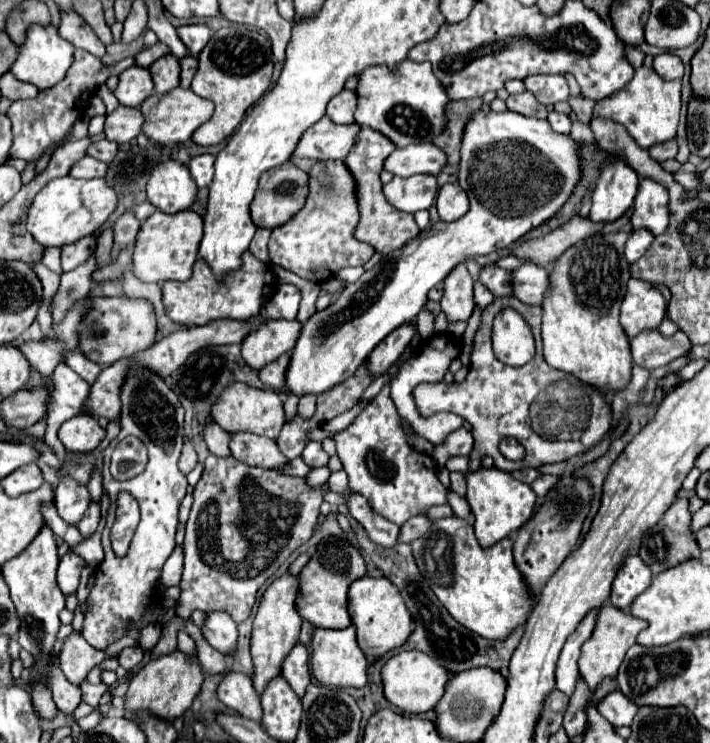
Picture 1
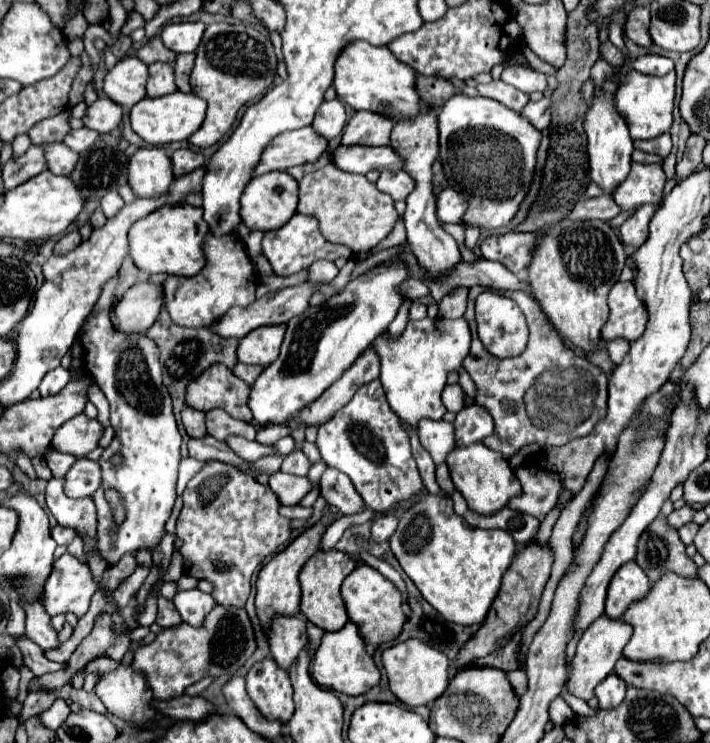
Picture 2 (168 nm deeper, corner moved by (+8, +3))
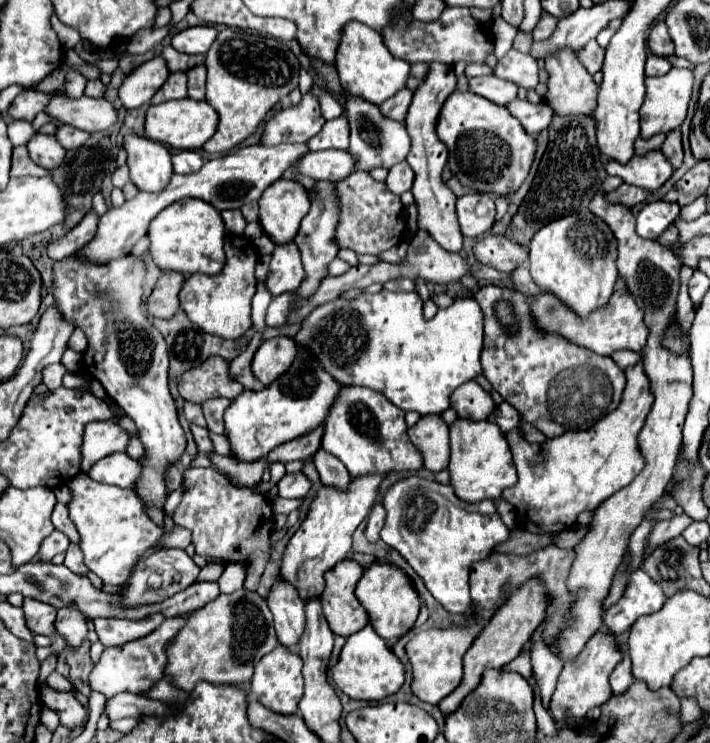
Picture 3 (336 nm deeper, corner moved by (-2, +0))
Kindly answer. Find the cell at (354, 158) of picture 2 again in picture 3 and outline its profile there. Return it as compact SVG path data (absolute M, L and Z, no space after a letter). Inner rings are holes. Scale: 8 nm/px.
M326 149L304 155L304 159L300 159L298 163L298 169L300 173L318 181L342 181L350 173L358 171L356 165L358 159L354 159L354 155L350 155L348 149Z

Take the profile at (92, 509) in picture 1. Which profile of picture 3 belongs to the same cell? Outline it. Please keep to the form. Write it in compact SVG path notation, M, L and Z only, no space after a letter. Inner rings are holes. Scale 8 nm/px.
M54 531L44 543L42 549L38 553L38 557L34 561L52 561L54 555L58 553L66 553L66 549L70 547L70 539L62 533L62 531Z

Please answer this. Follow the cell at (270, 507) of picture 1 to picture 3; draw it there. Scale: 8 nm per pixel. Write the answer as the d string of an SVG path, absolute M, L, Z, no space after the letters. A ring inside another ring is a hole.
M186 469L184 483L186 493L174 513L174 523L192 531L196 555L222 559L224 565L238 563L246 567L244 589L256 591L272 551L270 531L274 529L274 511L270 501L252 489L232 485L214 469Z

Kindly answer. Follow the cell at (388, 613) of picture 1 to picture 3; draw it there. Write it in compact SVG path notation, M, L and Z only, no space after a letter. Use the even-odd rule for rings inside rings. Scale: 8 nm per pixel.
M372 563L368 569L364 569L364 575L356 585L356 597L366 609L370 625L382 639L406 635L418 617L420 601L414 587L410 585L410 579L396 565L390 563Z

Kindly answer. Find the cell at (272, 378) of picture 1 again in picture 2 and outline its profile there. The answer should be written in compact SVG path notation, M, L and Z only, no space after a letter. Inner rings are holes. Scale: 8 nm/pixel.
M236 364L234 368L232 368L232 372L240 378L240 380L244 380L246 384L252 384L252 380L256 380L256 376L262 372L264 368L256 368L256 366L248 366L248 364Z

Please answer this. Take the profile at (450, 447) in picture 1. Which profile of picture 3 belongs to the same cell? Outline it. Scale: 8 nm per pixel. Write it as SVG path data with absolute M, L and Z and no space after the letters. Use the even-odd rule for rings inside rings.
M422 415L420 421L408 429L410 441L418 447L424 457L426 469L440 473L448 467L450 445L448 445L448 425L438 415Z

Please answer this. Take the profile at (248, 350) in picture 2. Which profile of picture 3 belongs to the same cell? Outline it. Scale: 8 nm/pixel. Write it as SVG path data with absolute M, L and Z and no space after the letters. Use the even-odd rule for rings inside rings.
M278 335L260 343L252 359L252 371L264 385L270 385L290 367L294 357L296 357L294 339Z

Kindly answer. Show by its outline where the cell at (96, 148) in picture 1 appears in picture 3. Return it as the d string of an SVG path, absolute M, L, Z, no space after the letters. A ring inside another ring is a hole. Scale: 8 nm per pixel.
M58 127L56 139L66 147L66 149L74 149L74 147L82 147L82 143L86 143L86 139L90 139L90 135L86 131L74 129L74 127Z

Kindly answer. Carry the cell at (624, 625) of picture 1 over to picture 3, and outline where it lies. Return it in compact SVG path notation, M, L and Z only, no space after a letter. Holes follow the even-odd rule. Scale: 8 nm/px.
M610 631L594 633L586 643L584 651L578 655L578 659L574 663L566 663L558 677L558 685L550 701L550 709L556 721L564 721L566 713L572 717L584 717L592 707L604 705L612 693L608 685L608 677L620 661L622 661L622 651L618 651L618 637L610 635Z

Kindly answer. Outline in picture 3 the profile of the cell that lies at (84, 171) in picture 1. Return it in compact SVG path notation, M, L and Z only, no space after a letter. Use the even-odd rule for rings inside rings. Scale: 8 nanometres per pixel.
M42 133L32 137L32 141L28 143L28 153L34 159L34 163L38 163L44 169L60 167L62 159L66 159L66 149L54 137Z

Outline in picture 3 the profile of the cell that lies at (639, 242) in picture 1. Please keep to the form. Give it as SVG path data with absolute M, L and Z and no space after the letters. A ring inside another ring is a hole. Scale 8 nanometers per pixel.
M666 201L648 203L636 217L636 233L644 239L658 239L658 235L662 235L662 231L672 225L678 213L680 213L678 203Z

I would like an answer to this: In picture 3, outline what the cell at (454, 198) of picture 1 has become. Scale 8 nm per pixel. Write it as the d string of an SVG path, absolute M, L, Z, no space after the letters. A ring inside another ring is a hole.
M486 193L464 195L456 201L456 213L458 213L462 235L478 237L488 229L492 229L494 225L494 215L496 215L494 199L492 195L486 195Z

